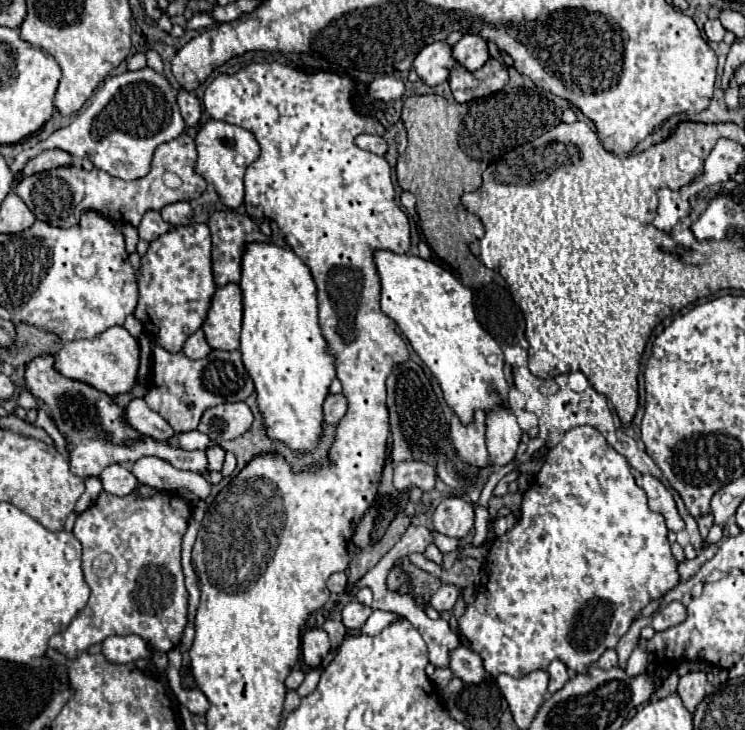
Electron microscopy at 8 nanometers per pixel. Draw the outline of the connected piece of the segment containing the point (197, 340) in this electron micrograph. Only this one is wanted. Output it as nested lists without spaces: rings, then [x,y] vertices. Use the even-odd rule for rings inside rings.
[[[197,329],[193,335],[187,337],[187,341],[183,343],[183,355],[189,359],[203,359],[205,355],[209,355],[211,347],[205,341],[205,335],[201,329]]]

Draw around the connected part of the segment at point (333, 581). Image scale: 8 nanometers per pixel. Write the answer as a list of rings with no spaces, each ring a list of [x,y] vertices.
[[[333,573],[327,579],[327,587],[329,587],[331,593],[343,593],[345,585],[347,585],[347,575],[345,573]]]

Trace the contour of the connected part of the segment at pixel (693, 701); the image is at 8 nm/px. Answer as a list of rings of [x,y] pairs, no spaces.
[[[691,671],[691,673],[683,675],[679,681],[679,687],[677,687],[677,693],[679,693],[685,709],[691,713],[703,701],[705,691],[707,691],[707,677],[703,671]]]

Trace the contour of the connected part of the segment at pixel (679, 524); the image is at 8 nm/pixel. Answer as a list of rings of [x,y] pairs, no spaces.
[[[637,475],[637,485],[647,493],[649,509],[657,511],[665,517],[665,523],[667,523],[669,531],[677,533],[677,531],[685,529],[685,523],[683,523],[681,515],[677,513],[675,499],[673,499],[671,491],[659,479],[655,479],[651,475]]]

